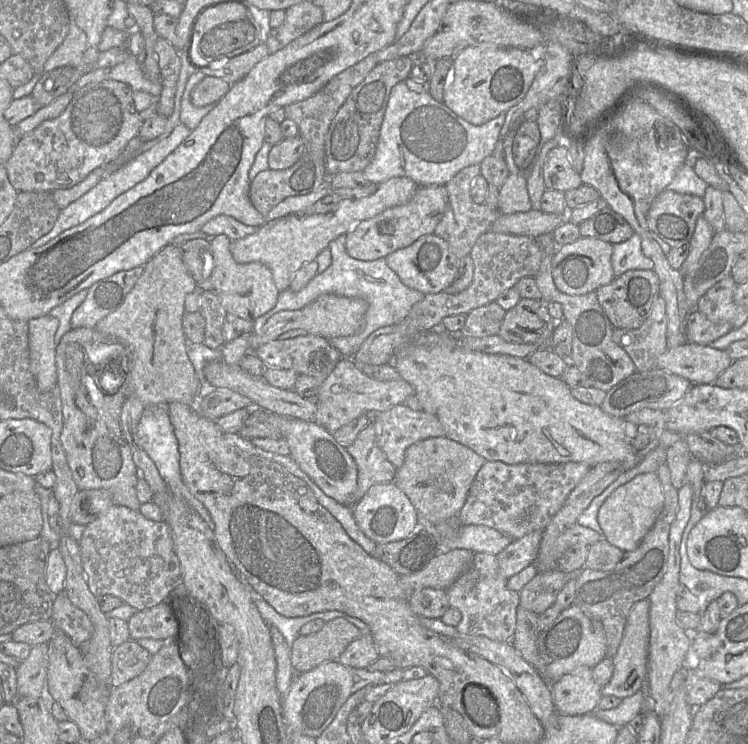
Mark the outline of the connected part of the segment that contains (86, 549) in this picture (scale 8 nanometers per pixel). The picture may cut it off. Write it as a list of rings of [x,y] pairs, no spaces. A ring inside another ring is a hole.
[[[113,504],[85,526],[79,547],[87,584],[96,598],[113,595],[137,610],[145,610],[182,593],[181,565],[174,550],[170,527],[165,521],[156,522],[145,518],[140,511]]]

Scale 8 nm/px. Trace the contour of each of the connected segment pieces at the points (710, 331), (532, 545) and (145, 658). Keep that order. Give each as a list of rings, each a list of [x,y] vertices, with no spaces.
[[[696,309],[688,317],[687,340],[688,343],[710,345],[731,330],[730,323],[714,323]]]
[[[544,530],[533,531],[522,538],[513,540],[497,557],[501,573],[506,579],[534,564]]]
[[[132,639],[114,647],[110,686],[121,686],[140,675],[148,666],[152,656],[148,650]]]

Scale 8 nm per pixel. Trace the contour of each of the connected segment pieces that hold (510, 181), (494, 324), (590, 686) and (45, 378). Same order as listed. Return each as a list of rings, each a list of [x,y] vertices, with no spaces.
[[[509,173],[498,193],[497,208],[501,214],[532,210],[526,179],[521,175]]]
[[[496,301],[478,307],[466,315],[465,324],[456,336],[481,338],[497,335],[505,313]]]
[[[584,667],[565,674],[551,682],[552,701],[555,710],[559,714],[568,716],[593,713],[603,697],[601,689],[602,687],[593,678],[592,668]]]
[[[50,314],[28,321],[30,370],[41,392],[58,386],[55,343],[58,326],[59,320]]]

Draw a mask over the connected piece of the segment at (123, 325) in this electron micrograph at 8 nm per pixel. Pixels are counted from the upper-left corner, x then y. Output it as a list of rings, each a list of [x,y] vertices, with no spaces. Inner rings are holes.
[[[179,247],[163,248],[144,265],[143,273],[122,305],[95,327],[100,335],[123,341],[133,350],[128,396],[135,395],[145,406],[171,402],[195,406],[203,393],[203,385],[186,351],[188,341],[182,325],[185,298],[196,289]]]

